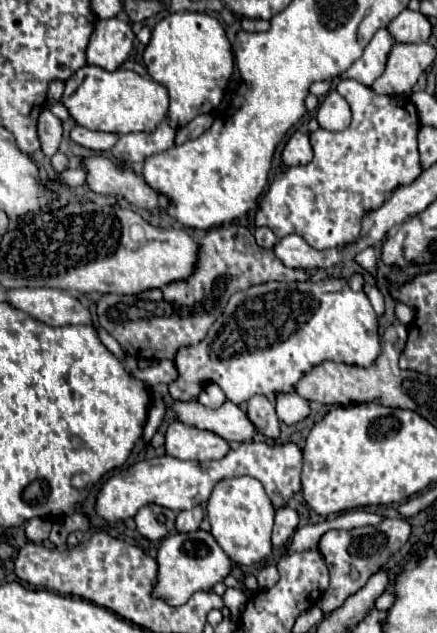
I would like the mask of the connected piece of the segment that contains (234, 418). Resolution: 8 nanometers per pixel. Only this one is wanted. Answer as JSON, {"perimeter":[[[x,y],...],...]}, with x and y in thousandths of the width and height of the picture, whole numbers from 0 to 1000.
{"perimeter":[[[396,632],[391,648],[419,670],[487,682],[519,698],[561,698],[574,695],[584,686],[584,673],[570,667],[565,654],[524,632],[492,648],[469,645],[446,632]]]}

